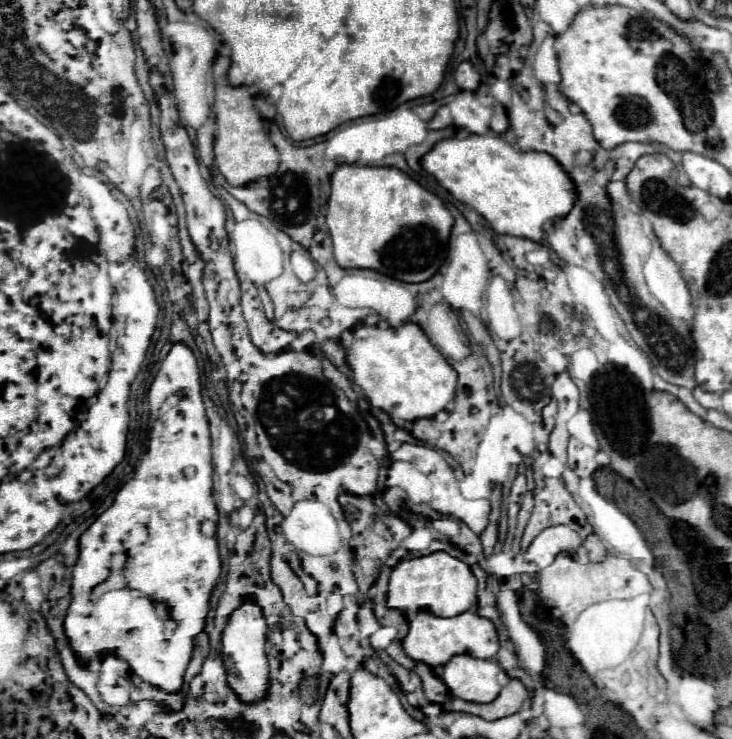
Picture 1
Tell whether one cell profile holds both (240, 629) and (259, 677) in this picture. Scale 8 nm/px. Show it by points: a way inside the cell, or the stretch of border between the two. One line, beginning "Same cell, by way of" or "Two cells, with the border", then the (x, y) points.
Same cell, by way of (247, 653)

